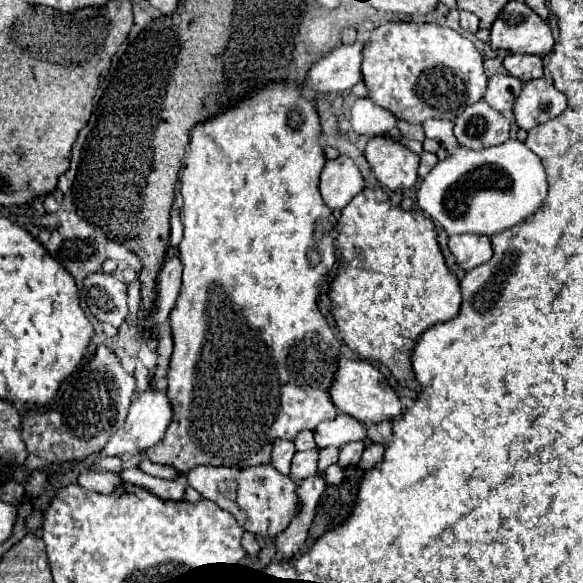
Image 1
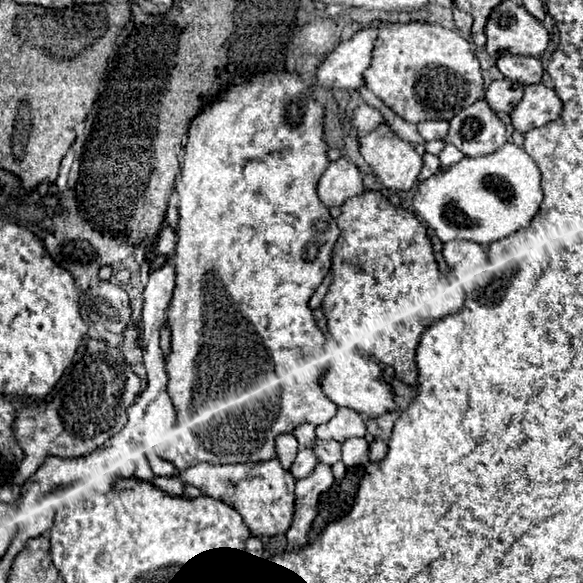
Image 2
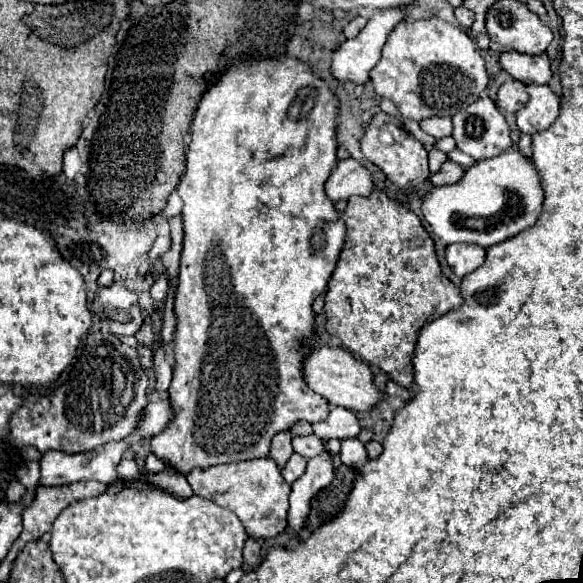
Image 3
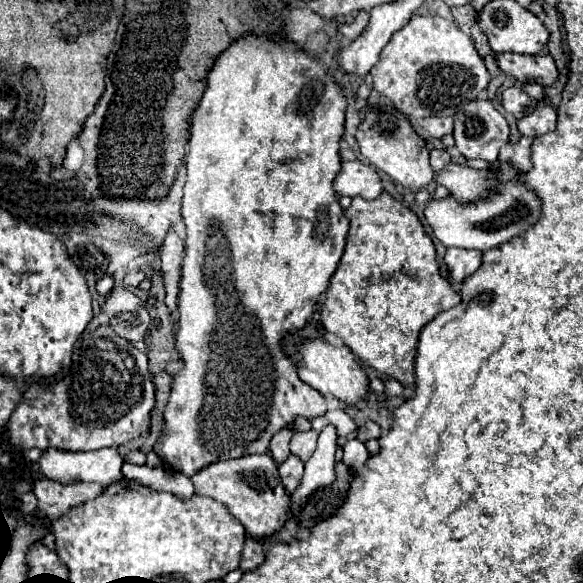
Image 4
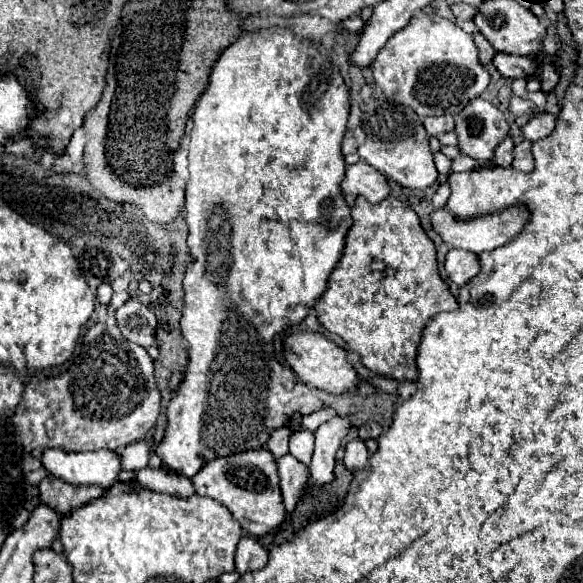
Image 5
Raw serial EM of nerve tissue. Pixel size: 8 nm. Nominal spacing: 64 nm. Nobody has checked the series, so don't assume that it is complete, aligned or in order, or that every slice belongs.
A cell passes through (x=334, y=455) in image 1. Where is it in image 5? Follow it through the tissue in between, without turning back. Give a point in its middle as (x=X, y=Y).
(x=302, y=444)

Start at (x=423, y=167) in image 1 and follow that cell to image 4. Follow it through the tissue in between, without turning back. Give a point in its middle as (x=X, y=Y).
(x=439, y=159)

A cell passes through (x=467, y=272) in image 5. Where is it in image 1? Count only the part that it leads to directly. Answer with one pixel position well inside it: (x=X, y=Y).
(x=469, y=250)

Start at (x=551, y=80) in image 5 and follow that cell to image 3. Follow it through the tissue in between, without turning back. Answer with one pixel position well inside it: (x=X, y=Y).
(x=528, y=70)

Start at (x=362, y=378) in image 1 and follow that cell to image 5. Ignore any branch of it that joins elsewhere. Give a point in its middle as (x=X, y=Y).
(x=317, y=362)

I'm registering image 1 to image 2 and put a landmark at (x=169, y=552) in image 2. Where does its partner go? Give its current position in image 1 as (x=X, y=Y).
(x=165, y=554)

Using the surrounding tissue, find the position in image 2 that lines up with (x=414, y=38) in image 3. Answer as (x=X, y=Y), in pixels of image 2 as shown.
(x=410, y=40)

